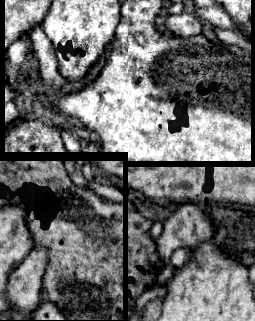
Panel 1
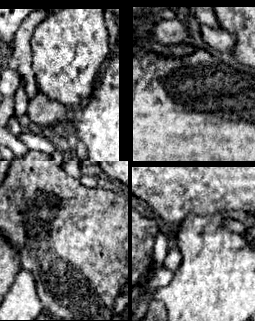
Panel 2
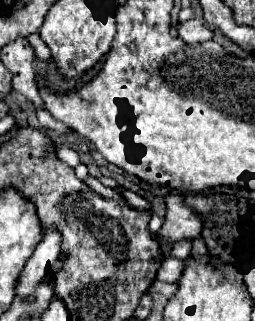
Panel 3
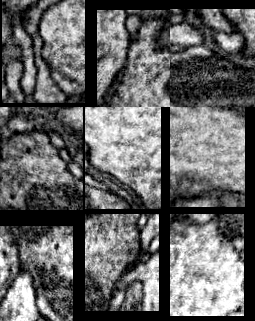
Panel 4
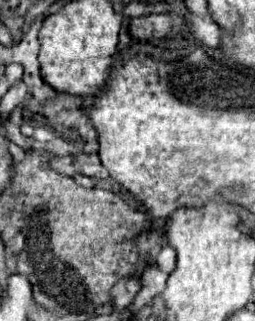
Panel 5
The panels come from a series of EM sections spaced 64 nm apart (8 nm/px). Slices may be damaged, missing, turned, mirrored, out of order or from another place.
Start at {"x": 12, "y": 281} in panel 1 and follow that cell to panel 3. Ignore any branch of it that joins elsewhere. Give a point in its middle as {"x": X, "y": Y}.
{"x": 50, "y": 248}

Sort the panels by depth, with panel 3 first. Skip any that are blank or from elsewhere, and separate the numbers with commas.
3, 1, 4, 2, 5

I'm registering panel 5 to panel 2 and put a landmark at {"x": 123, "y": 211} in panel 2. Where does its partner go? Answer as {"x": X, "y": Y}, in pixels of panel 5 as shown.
{"x": 121, "y": 212}

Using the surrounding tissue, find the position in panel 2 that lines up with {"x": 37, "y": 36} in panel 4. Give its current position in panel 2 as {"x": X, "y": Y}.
{"x": 28, "y": 49}

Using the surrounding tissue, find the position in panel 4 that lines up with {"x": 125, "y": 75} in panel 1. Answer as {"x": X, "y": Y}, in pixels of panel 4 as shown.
{"x": 133, "y": 100}

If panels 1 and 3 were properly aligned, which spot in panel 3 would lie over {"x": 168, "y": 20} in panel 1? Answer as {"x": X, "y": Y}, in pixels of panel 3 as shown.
{"x": 172, "y": 23}

